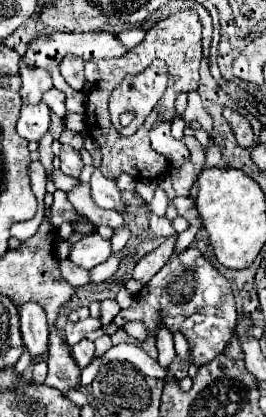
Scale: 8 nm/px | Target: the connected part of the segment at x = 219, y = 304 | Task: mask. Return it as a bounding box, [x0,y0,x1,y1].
[111,249,237,365]

